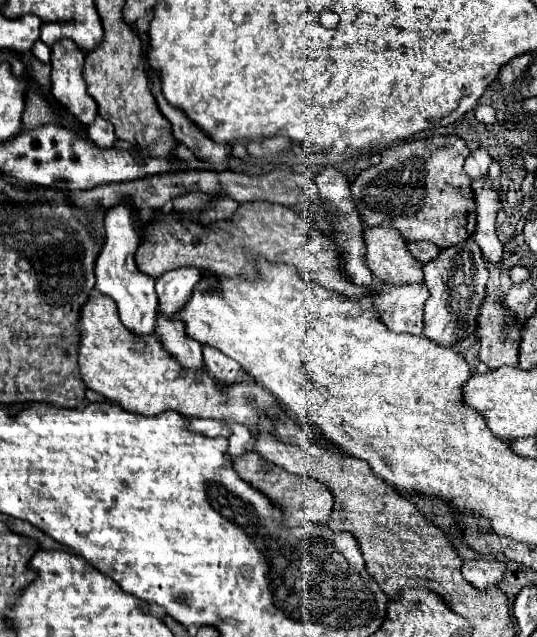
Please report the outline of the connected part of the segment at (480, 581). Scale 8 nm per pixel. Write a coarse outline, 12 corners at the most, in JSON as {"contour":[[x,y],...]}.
{"contour":[[469,560],[461,572],[471,586],[497,586],[507,564],[495,560]]}

